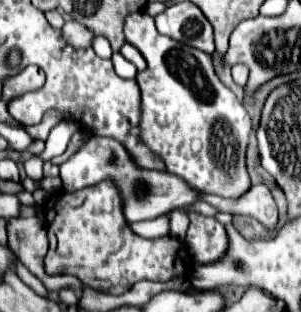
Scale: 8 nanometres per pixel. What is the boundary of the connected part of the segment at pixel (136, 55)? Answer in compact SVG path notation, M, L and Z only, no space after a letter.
M124 44L124 46L120 48L120 52L122 52L122 56L124 56L124 58L128 58L128 60L138 68L138 72L144 72L144 70L146 70L146 60L142 58L142 54L140 54L134 46Z

